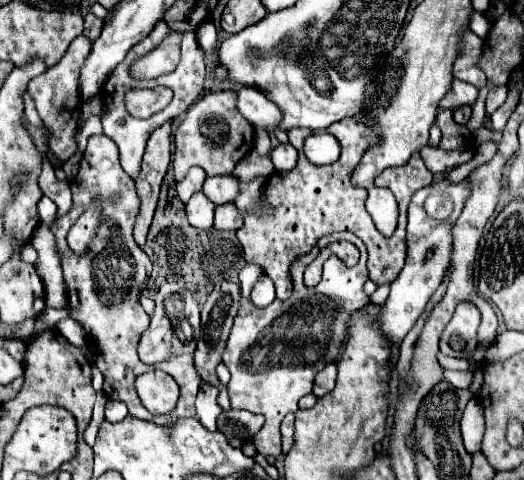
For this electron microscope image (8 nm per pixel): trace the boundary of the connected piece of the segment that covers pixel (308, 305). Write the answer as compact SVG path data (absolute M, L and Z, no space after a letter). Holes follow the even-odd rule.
M331 233L319 239L319 243L291 265L293 295L287 301L275 299L269 307L259 309L251 301L241 301L241 309L235 317L223 363L231 371L227 385L231 397L231 409L247 409L265 417L263 429L253 437L253 443L261 455L281 455L281 421L287 413L297 411L297 403L303 395L311 393L315 375L331 361L337 361L341 345L347 337L347 323L353 311L369 305L369 295L363 291L367 275L367 249L353 233ZM345 239L359 247L361 257L355 267L345 267L337 257L325 261L323 279L315 287L303 283L305 267L317 257L323 245Z

